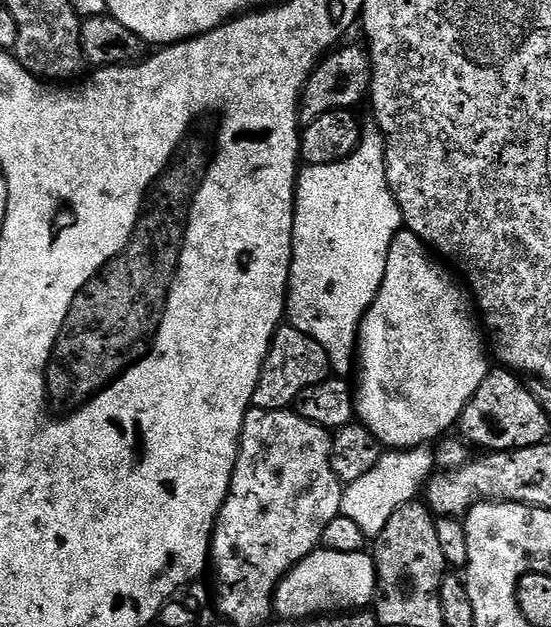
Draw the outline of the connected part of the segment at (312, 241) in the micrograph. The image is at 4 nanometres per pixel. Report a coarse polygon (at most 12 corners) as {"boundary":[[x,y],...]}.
{"boundary":[[385,138],[300,168],[285,314],[354,374],[401,210]]}

